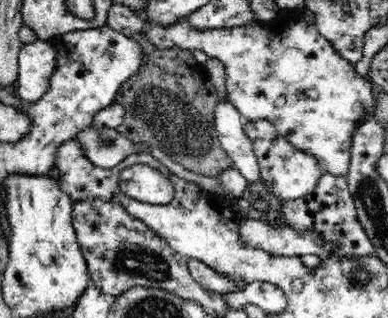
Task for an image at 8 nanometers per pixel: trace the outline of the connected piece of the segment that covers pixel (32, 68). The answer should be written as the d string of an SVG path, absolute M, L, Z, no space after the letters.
M40 39L23 43L18 52L18 96L37 104L48 93L52 72L56 68L56 45Z

